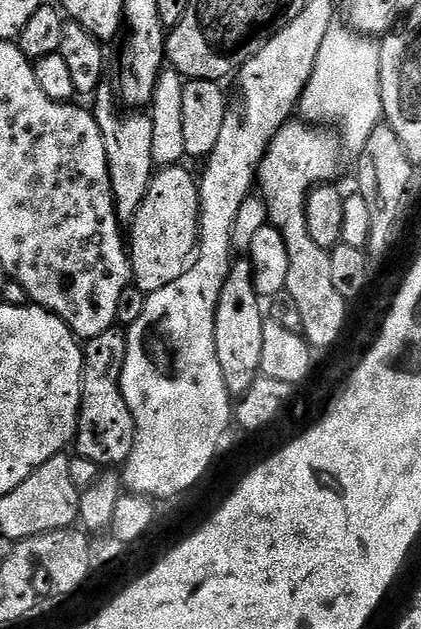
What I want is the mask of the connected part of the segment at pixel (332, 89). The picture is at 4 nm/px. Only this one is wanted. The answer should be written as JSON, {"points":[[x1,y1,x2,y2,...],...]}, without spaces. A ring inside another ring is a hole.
{"points":[[334,23,323,38,311,79,301,96,299,113,306,122,321,127,334,125,342,146,356,155,367,147,375,127,382,124,385,116,379,79,381,46,376,40,372,41,372,36,342,25]]}

